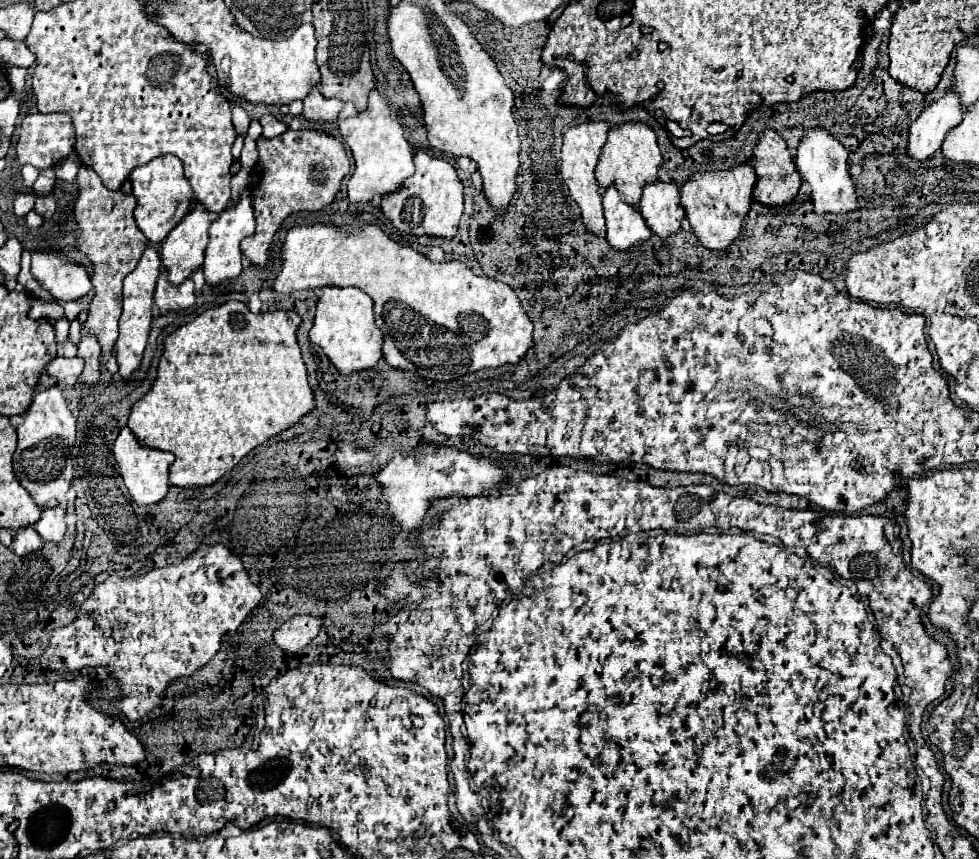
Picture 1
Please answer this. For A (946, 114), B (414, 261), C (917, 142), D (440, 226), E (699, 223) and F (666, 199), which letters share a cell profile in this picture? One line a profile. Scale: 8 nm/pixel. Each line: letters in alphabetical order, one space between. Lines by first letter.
A C
B
D
E
F

